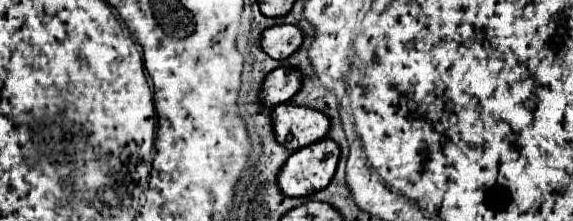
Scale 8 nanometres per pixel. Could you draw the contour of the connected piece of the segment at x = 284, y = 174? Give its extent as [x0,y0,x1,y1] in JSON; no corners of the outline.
[278,138,340,196]

